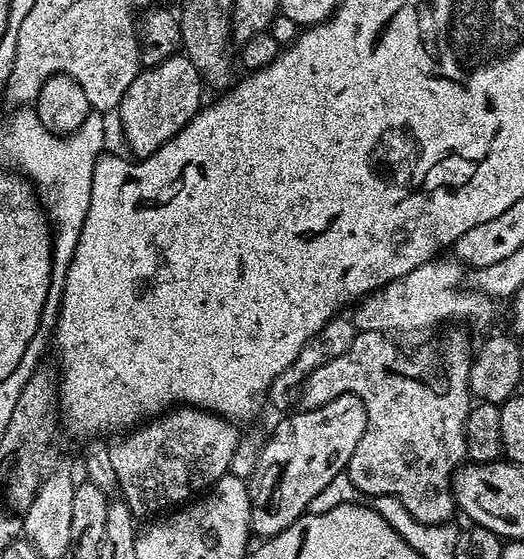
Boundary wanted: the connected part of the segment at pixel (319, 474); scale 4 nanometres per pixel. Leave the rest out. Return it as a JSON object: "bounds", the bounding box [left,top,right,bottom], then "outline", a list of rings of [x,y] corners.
{"bounds":[248,393,367,539],"outline":[[[350,393],[331,399],[323,407],[296,412],[285,415],[290,417],[274,427],[269,442],[257,457],[257,478],[248,482],[252,532],[261,539],[282,533],[293,521],[305,516],[315,495],[326,492],[328,485],[346,472],[367,427],[363,399]]]}

